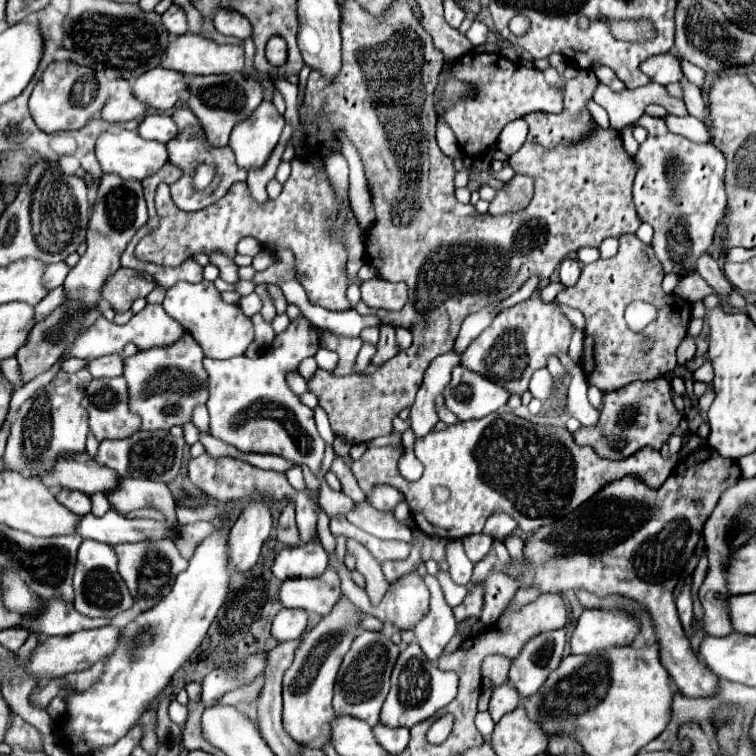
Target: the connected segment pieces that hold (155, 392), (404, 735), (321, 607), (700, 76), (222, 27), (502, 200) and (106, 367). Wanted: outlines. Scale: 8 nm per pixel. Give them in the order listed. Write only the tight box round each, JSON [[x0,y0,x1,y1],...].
[[124,333,208,431],[374,725,410,755],[280,567,340,615],[682,61,706,87],[214,11,252,39],[490,175,532,215],[88,355,122,377]]

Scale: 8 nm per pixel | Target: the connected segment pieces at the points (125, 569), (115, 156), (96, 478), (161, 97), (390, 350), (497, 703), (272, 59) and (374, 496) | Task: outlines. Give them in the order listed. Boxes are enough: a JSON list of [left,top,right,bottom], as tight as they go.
[[114,541,188,611],[96,131,168,179],[42,453,120,495],[134,67,188,111],[372,325,398,365],[488,685,520,723],[266,35,286,65],[366,483,402,511]]

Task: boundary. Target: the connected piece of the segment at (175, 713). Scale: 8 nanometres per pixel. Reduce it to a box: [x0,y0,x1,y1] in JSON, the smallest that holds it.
[168,699,186,725]

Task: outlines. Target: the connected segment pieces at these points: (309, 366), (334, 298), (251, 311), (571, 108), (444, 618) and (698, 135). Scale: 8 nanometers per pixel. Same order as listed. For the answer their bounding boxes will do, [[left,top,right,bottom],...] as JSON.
[[298,357,318,381],[134,159,350,311],[240,293,262,315],[522,71,598,147],[414,575,456,661],[664,115,712,143]]

